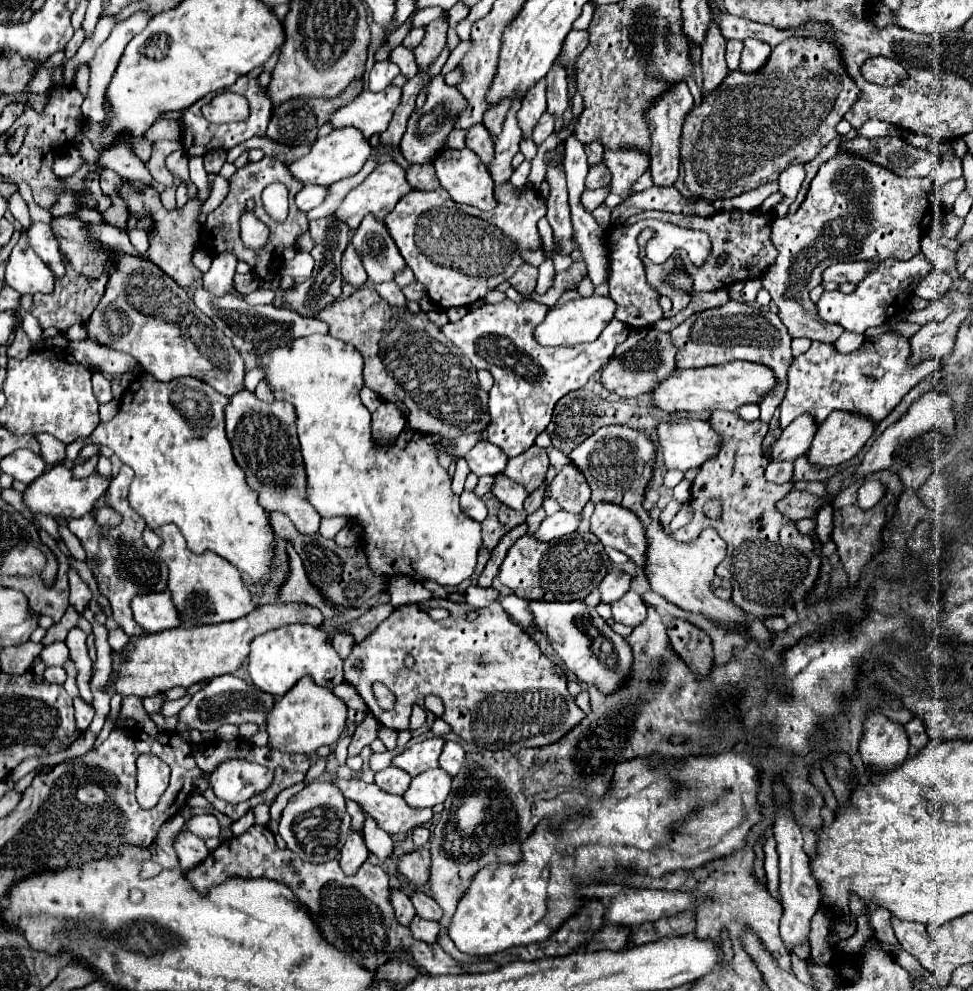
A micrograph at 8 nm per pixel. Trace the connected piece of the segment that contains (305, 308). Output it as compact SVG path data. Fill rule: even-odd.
M324 217L324 219L316 219L310 223L310 235L312 239L316 241L316 247L312 249L312 257L316 261L316 267L312 271L312 277L308 279L308 283L300 283L300 285L294 285L292 289L288 291L282 291L278 281L270 283L270 279L262 279L260 287L266 287L266 289L272 289L276 293L274 297L274 307L278 309L290 309L298 315L304 315L304 317L316 317L318 311L322 311L322 307L328 307L330 303L334 303L340 295L342 295L342 275L340 275L340 257L348 245L348 225L338 221L336 217Z

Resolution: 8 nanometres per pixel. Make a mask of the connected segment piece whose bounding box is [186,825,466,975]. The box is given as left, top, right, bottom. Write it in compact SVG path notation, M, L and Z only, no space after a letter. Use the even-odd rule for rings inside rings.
M252 825L246 833L222 841L198 867L190 869L186 877L198 891L206 891L212 885L222 883L228 877L268 877L286 883L302 905L308 907L312 919L336 949L350 953L358 963L366 965L368 971L376 971L380 965L392 959L392 953L404 947L414 957L414 963L430 975L460 975L466 973L458 961L454 961L438 943L428 945L410 935L410 929L402 927L390 905L388 873L370 861L362 863L360 871L352 877L344 875L336 861L306 863L298 859L290 849L278 849L274 833L266 827Z

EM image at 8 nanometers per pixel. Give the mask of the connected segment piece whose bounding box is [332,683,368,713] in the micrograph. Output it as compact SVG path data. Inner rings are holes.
M340 683L338 687L334 687L332 689L334 691L334 695L338 697L338 699L342 699L348 707L354 707L354 709L358 709L358 711L368 711L368 707L366 707L366 703L364 703L364 699L358 695L358 691L352 687L352 685L346 685L346 683Z

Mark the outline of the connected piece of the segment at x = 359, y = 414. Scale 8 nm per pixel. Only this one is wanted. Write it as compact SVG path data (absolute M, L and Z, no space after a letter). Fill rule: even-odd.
M308 335L294 339L290 345L282 345L274 351L258 355L256 365L264 369L264 379L274 393L274 399L294 405L296 431L306 471L308 501L322 517L342 515L348 517L352 525L356 523L362 527L362 547L366 551L370 569L376 575L404 575L420 583L434 581L442 587L458 587L474 573L478 551L482 547L480 523L460 511L458 497L450 489L448 471L438 463L438 447L442 447L448 455L464 457L480 441L480 433L446 439L442 435L422 435L412 429L404 429L396 443L390 447L378 447L372 441L370 411L360 401L360 389L364 387L364 359L360 351L330 335Z

